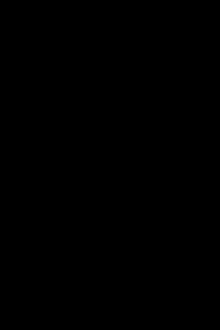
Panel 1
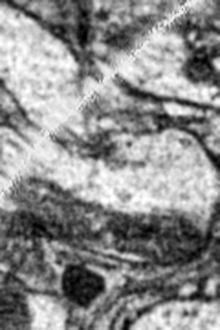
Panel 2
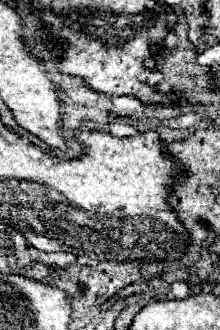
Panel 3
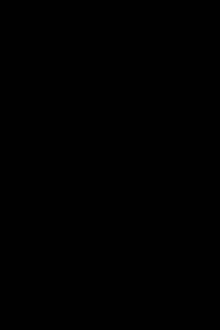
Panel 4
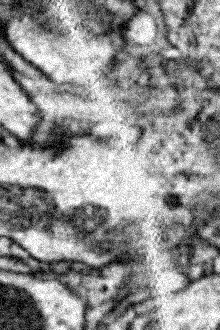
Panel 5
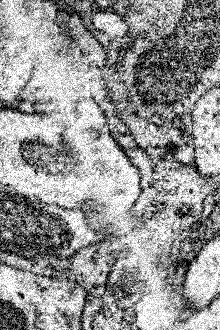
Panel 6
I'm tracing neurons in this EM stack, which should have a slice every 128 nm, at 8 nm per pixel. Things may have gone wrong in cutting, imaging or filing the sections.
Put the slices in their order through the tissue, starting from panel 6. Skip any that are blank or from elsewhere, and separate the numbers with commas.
6, 5, 3, 2

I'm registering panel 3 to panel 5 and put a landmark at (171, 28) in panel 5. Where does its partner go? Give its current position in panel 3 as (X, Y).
(174, 36)

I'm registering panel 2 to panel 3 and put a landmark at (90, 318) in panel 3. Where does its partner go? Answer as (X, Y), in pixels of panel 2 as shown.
(95, 312)

